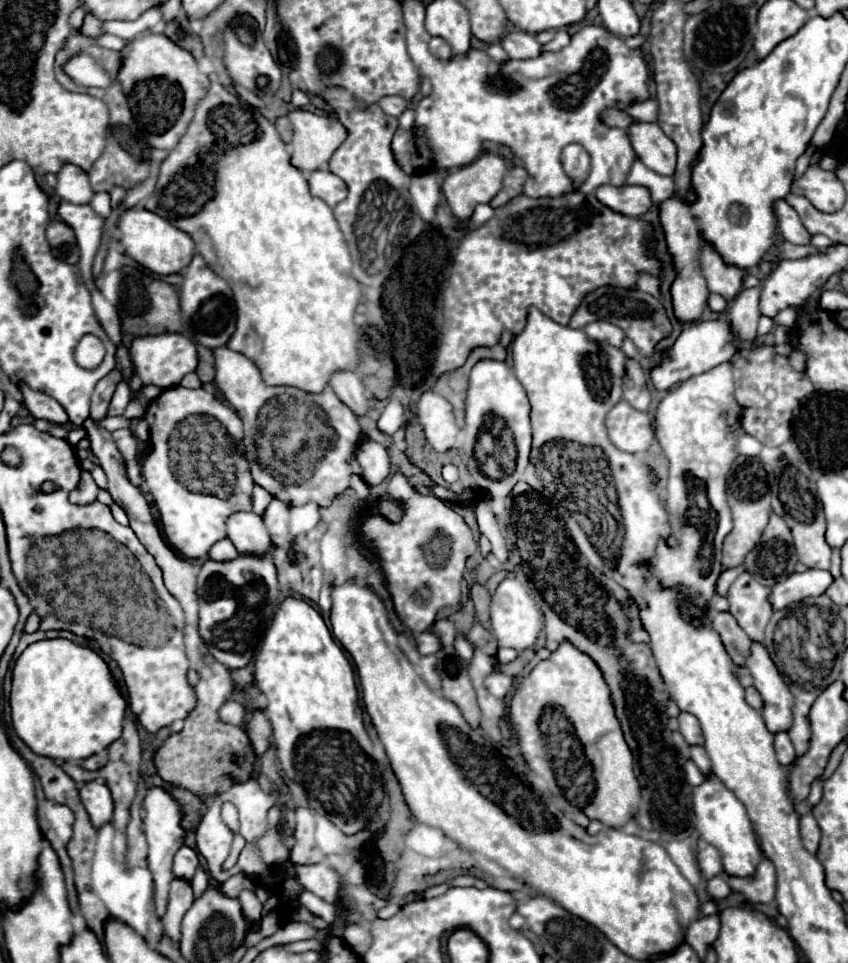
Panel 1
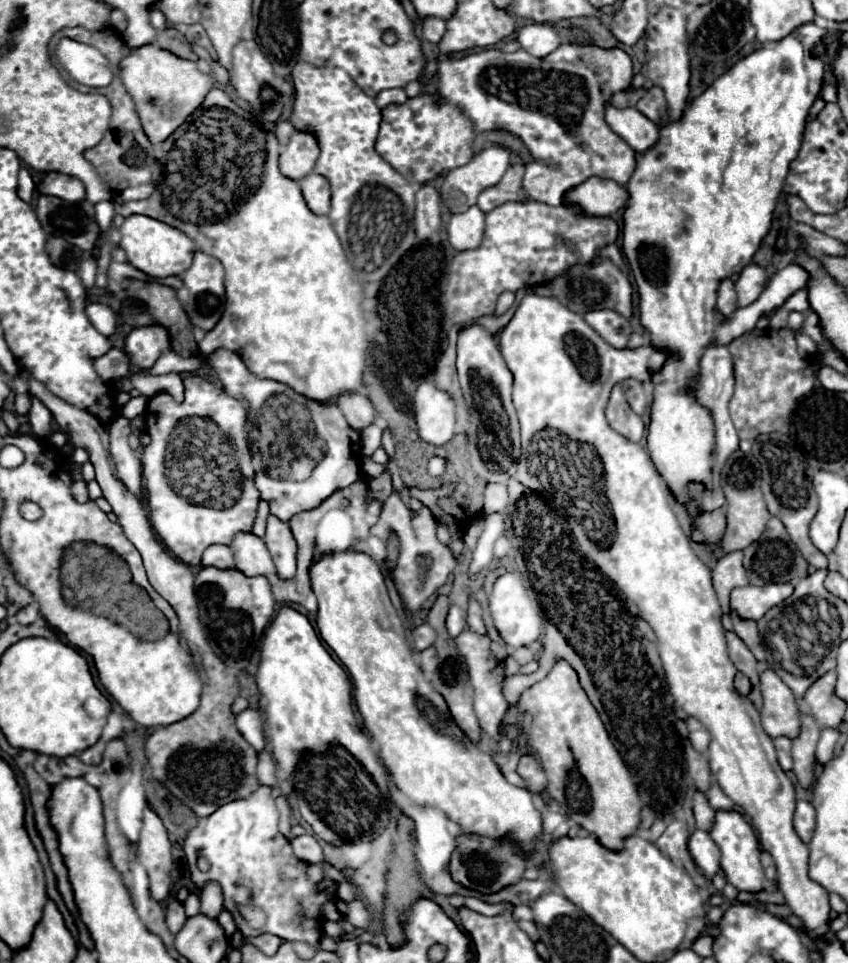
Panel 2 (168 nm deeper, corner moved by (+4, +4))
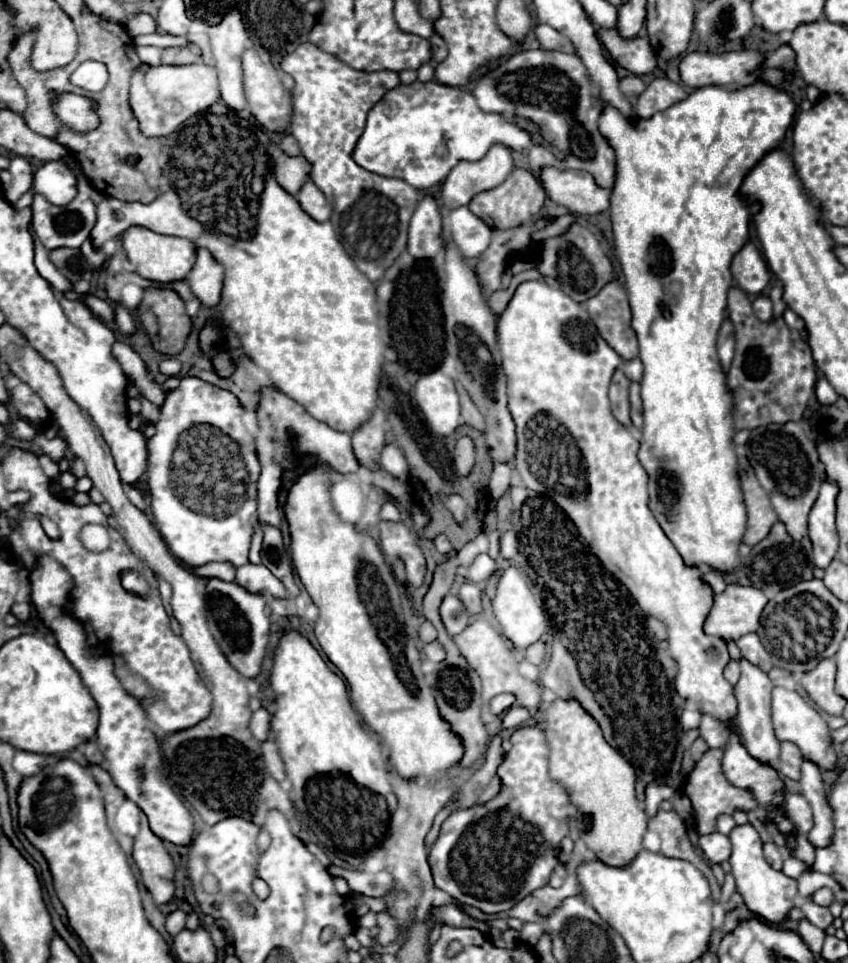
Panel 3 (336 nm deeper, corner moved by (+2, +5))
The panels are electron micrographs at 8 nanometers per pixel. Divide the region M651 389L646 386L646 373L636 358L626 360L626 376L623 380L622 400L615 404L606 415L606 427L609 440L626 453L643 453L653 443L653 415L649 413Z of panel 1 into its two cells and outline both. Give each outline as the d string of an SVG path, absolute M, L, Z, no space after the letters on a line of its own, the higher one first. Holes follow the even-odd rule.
M636 358L626 360L626 376L623 380L622 400L638 411L649 412L651 389L646 386L646 373Z
M624 400L609 410L606 415L609 440L626 453L643 453L653 443L653 415L638 411Z

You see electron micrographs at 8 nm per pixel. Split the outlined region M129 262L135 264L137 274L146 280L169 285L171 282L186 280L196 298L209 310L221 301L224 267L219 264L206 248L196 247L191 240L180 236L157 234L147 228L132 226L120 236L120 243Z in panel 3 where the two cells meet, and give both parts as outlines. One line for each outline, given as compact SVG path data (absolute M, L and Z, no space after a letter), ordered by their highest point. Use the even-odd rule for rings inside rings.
M132 226L120 236L120 243L122 242L125 248L123 254L127 254L131 264L135 264L137 274L146 280L159 282L163 286L186 280L196 261L197 247L188 238L157 234L147 228Z
M200 247L196 249L196 261L186 282L196 298L209 310L215 309L221 301L223 273L223 265L213 258L209 250Z

